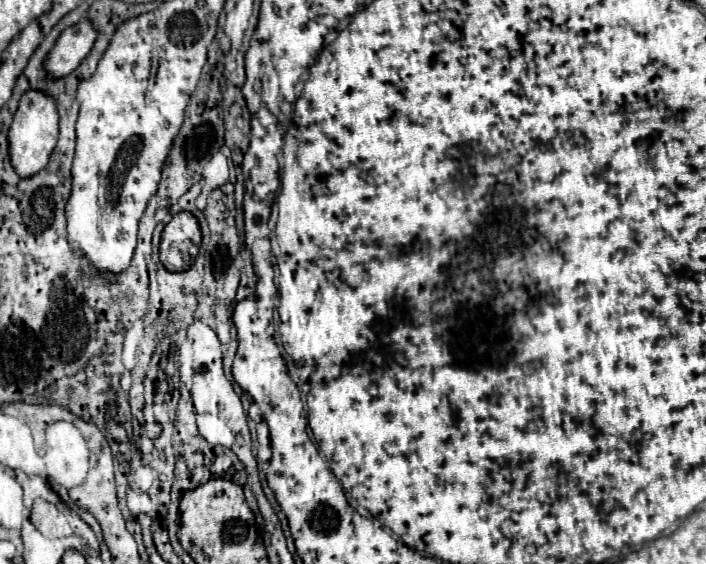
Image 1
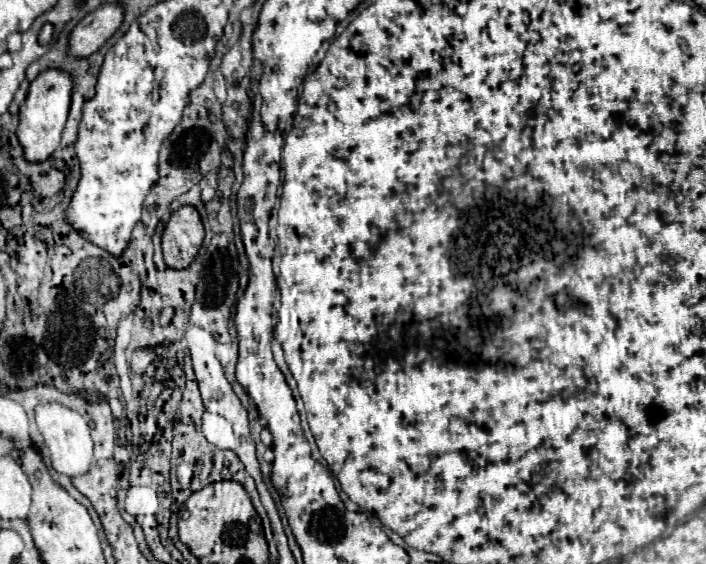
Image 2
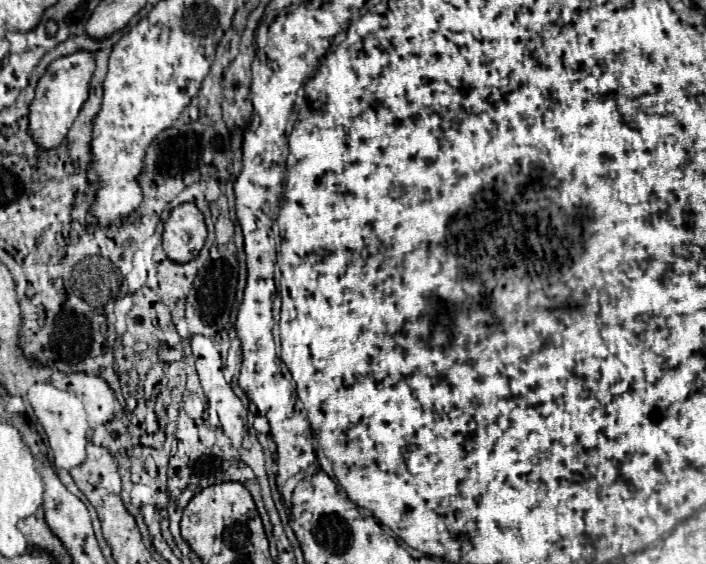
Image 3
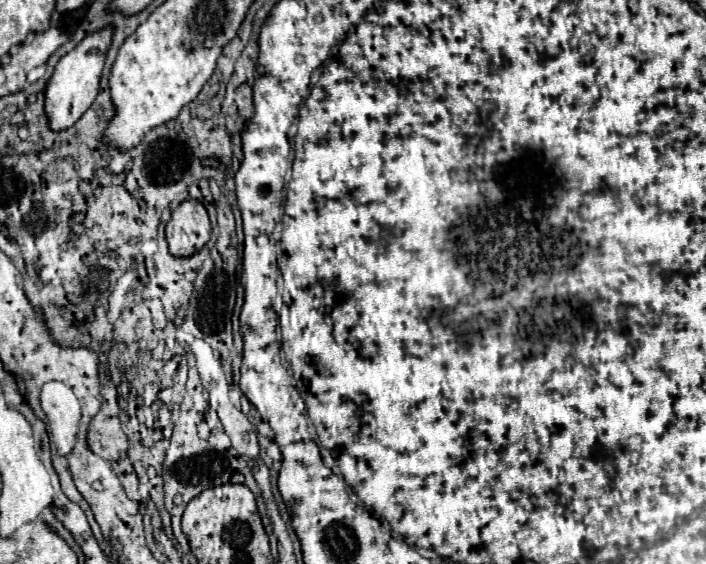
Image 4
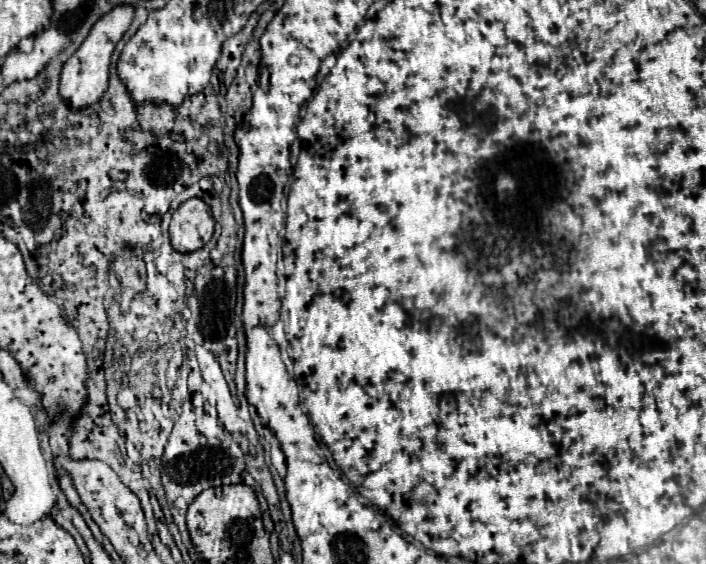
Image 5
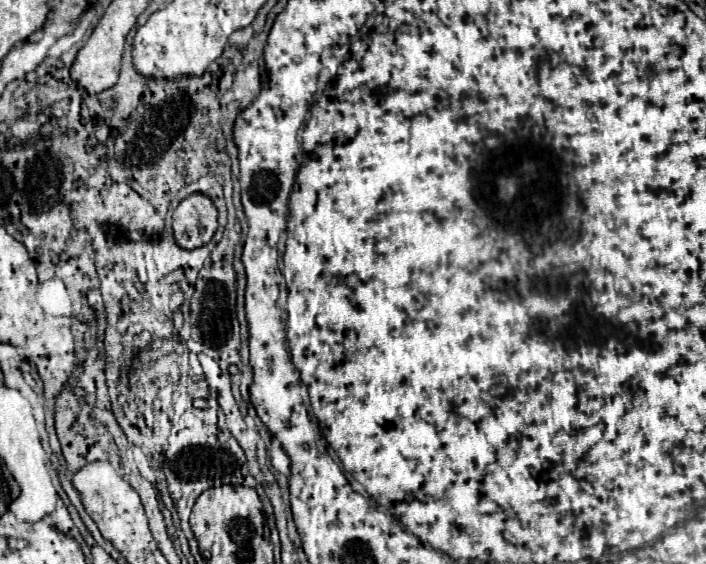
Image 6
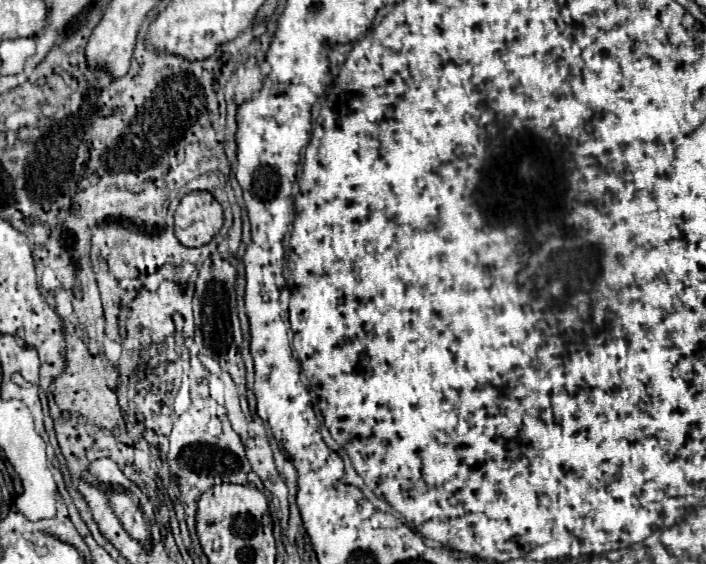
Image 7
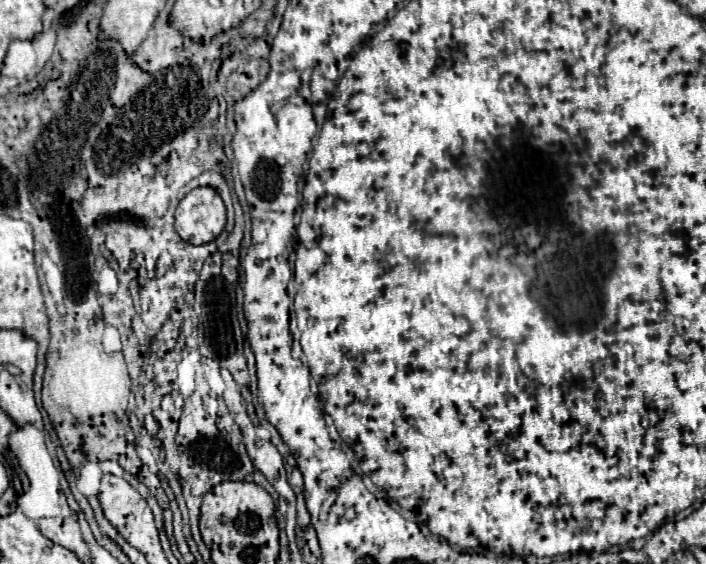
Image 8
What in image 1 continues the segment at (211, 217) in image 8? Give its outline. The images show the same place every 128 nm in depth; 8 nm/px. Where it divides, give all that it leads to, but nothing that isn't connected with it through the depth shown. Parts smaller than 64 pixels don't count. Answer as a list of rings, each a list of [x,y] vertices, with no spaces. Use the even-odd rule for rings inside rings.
[[[180,212],[162,230],[160,262],[170,272],[188,270],[198,256],[200,242],[202,234],[196,218],[190,212]]]

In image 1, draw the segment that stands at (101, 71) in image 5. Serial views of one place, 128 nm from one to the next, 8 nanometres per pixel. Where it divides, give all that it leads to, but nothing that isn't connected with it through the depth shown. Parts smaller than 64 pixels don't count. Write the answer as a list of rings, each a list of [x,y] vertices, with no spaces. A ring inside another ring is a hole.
[[[28,90],[20,100],[20,106],[8,130],[8,142],[10,142],[8,152],[16,174],[34,176],[36,172],[40,172],[48,164],[48,158],[56,146],[56,138],[58,138],[58,112],[54,98],[50,98],[44,92]]]

